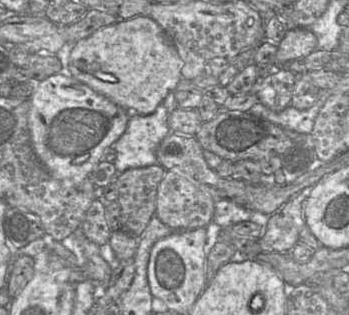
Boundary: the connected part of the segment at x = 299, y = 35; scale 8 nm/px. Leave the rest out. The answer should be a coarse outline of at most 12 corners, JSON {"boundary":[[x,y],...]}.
{"boundary":[[308,27],[288,29],[275,64],[307,57],[317,48]]}

